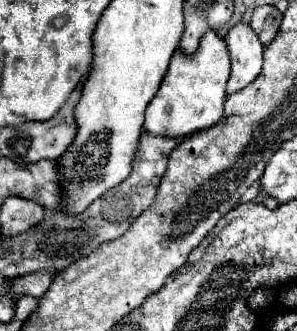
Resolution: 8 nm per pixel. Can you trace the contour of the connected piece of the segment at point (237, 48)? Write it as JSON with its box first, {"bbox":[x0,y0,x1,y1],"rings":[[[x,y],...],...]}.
{"bbox":[224,23,264,95],"rings":[[[246,23],[234,25],[224,39],[232,59],[232,71],[230,71],[226,93],[232,95],[244,89],[246,85],[250,85],[258,77],[262,69],[264,45],[258,41],[256,33]]]}

